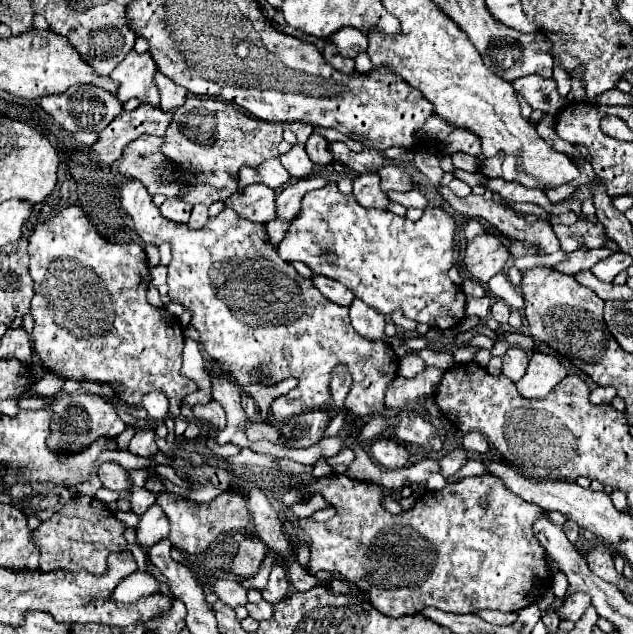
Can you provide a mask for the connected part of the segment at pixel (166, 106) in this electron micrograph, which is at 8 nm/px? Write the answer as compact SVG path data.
M159 72L155 76L155 82L157 82L159 94L161 94L161 110L171 112L171 110L177 110L185 102L185 98L187 98L185 88L173 84L167 76L163 76Z

